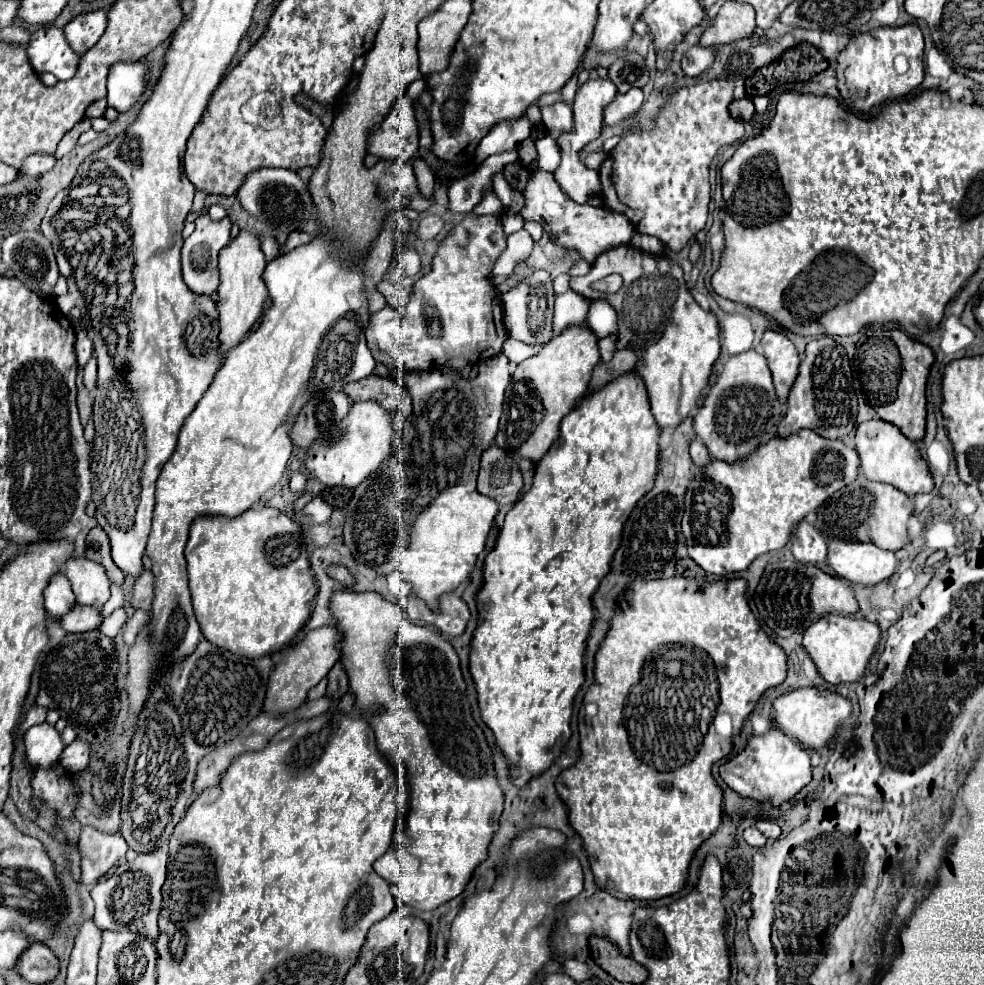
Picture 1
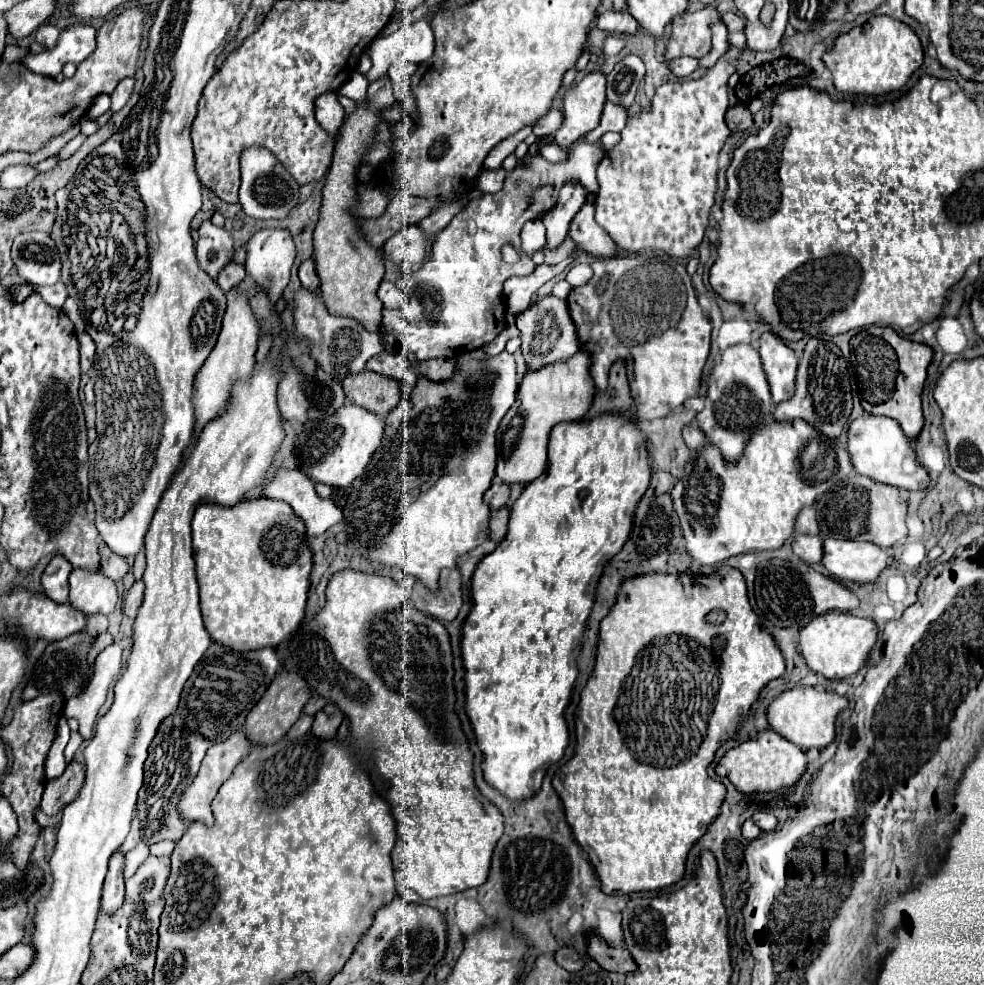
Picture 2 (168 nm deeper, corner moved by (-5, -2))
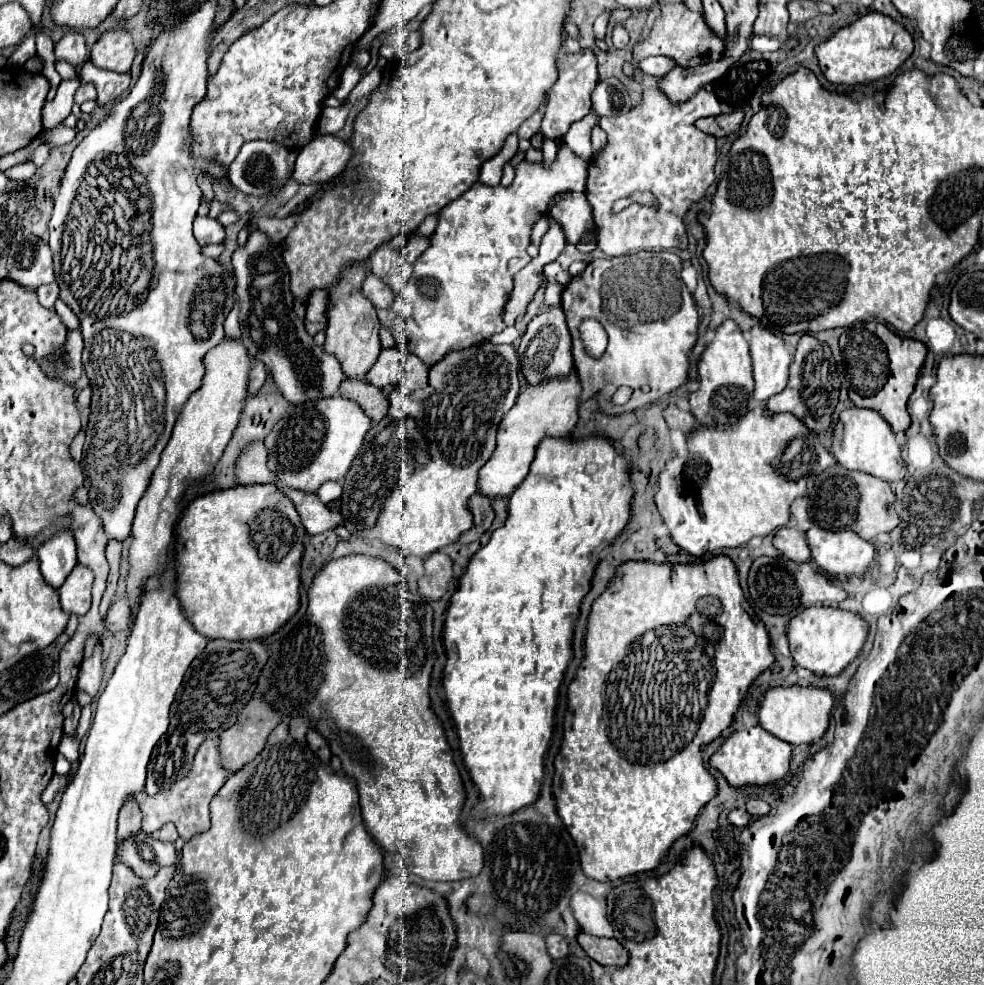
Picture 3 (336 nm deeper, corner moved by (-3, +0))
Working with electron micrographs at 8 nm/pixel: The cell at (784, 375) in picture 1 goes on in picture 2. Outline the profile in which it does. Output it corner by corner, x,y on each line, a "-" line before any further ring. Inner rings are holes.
763,332
759,338
759,356
771,388
771,402
779,404
793,396
795,390
795,352
775,334

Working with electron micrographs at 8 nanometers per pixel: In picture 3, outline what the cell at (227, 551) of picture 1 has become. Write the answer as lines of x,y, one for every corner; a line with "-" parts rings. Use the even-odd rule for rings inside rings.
257,484
257,486
235,486
227,490
215,490
203,496
197,496
187,504
183,510
181,520
177,522
177,596
183,604
183,610
187,618
191,620
193,628
203,634
205,638
223,638
223,640
261,640
271,634
275,634
285,622
289,622
295,612
299,610
299,586
301,586
301,556
303,556
303,538
305,528
301,524
301,518
293,506
293,502
281,494
271,484

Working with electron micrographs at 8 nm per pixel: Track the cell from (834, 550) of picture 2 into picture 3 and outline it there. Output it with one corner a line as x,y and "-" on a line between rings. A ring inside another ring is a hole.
813,526
807,532
813,560
819,568
839,576
863,576
875,560
877,548
855,532
829,532

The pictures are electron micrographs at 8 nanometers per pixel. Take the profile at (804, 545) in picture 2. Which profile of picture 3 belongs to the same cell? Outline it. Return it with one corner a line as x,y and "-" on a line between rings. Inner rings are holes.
781,528
773,536
775,548
787,556
793,562
809,562
811,560
811,550
807,544
807,536
795,528

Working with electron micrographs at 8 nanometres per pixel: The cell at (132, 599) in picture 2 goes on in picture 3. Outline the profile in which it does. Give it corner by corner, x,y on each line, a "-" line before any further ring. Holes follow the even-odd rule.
127,594
115,598
115,602
111,604
105,622
109,624
111,632
123,632
129,630
131,626
131,616
133,616
133,608
131,608
131,600

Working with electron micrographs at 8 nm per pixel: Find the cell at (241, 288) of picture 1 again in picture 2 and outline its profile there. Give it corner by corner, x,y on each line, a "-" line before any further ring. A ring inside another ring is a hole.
237,288
227,292
227,312
223,316
223,328
217,338
215,348
211,350
209,358
201,366
195,378
193,388
193,406
195,406
195,434
193,444
197,442
201,430
205,424
209,424
217,414
225,412
225,406
229,404
229,390
233,388
233,382
247,378
253,372
255,366
255,350
259,340
259,324
253,318
249,298
239,296

